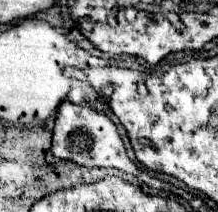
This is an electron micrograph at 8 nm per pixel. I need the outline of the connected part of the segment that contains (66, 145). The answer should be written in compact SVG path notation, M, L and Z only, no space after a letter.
M61 103L57 117L55 117L55 127L53 127L53 141L51 141L51 153L57 159L73 161L83 167L113 167L125 173L131 173L139 177L143 183L151 183L153 179L147 173L141 173L137 165L127 157L125 145L117 133L117 127L109 117L103 113L97 113L89 107L81 107L75 103Z

